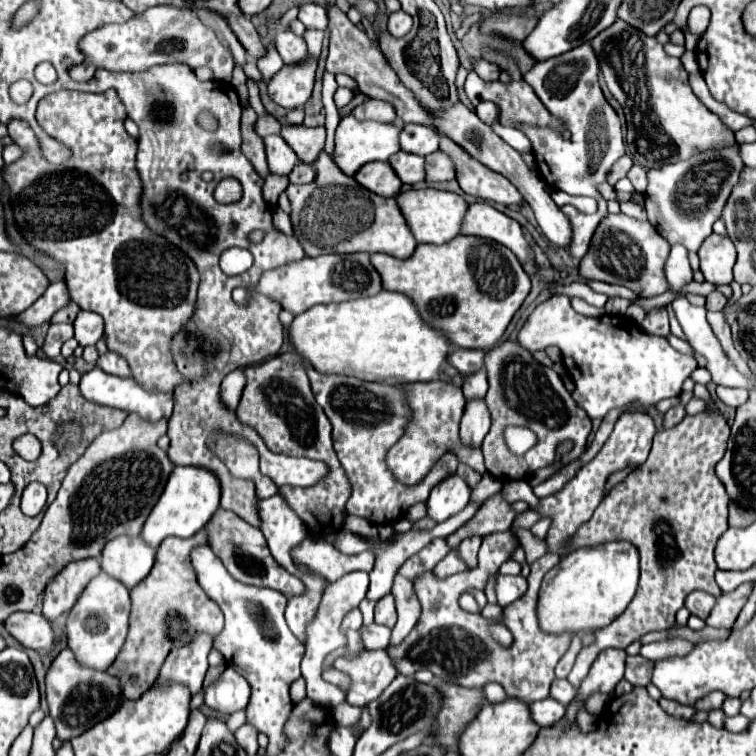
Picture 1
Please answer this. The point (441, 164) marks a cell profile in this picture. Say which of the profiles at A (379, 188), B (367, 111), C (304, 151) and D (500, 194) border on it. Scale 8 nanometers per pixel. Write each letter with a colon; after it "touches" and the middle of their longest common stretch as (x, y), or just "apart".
A: apart
B: apart
C: apart
D: touches (451, 160)

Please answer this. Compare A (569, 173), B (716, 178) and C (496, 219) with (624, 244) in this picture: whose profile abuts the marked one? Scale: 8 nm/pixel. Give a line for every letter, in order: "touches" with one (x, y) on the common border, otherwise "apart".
A: touches (593, 233)
B: touches (659, 233)
C: apart

